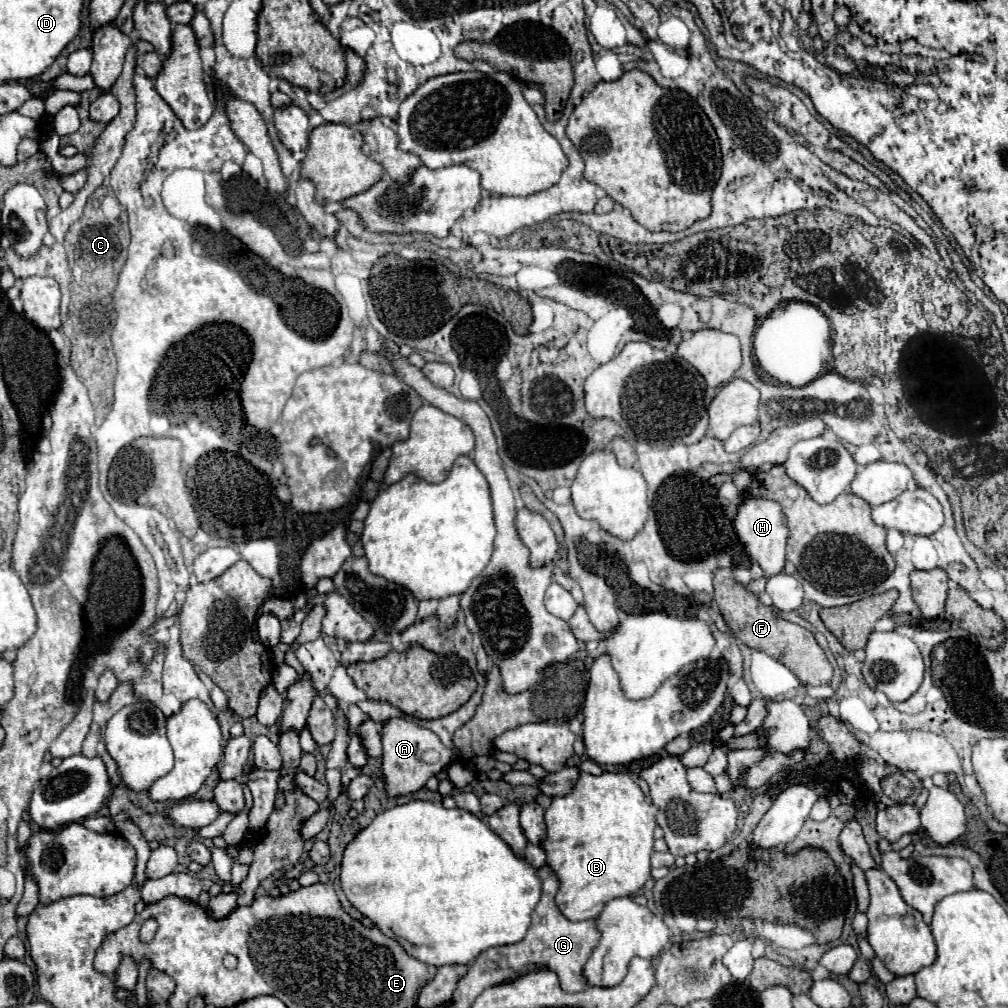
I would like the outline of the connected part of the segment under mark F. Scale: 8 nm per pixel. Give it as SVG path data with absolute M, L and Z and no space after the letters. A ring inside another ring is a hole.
M716 569L714 573L714 601L730 625L732 633L740 637L750 649L760 649L770 657L784 663L790 671L798 675L800 681L810 685L826 685L832 679L832 665L828 663L822 647L816 643L814 635L790 621L784 621L772 607L760 603L760 599L748 591L744 585L736 583L732 569Z

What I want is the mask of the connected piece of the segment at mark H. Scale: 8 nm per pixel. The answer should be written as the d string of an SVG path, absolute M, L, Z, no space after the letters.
M750 493L744 495L742 503L738 505L738 513L734 517L734 529L744 543L752 561L760 563L766 577L778 575L784 569L784 547L788 539L788 525L782 513L780 503L766 497L754 497Z

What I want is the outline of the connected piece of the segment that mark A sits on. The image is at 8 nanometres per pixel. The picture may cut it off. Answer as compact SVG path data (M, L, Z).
M392 717L382 725L382 747L382 773L386 777L386 791L390 797L418 791L428 777L438 775L452 761L452 751L440 743L436 733L416 725L406 717Z

